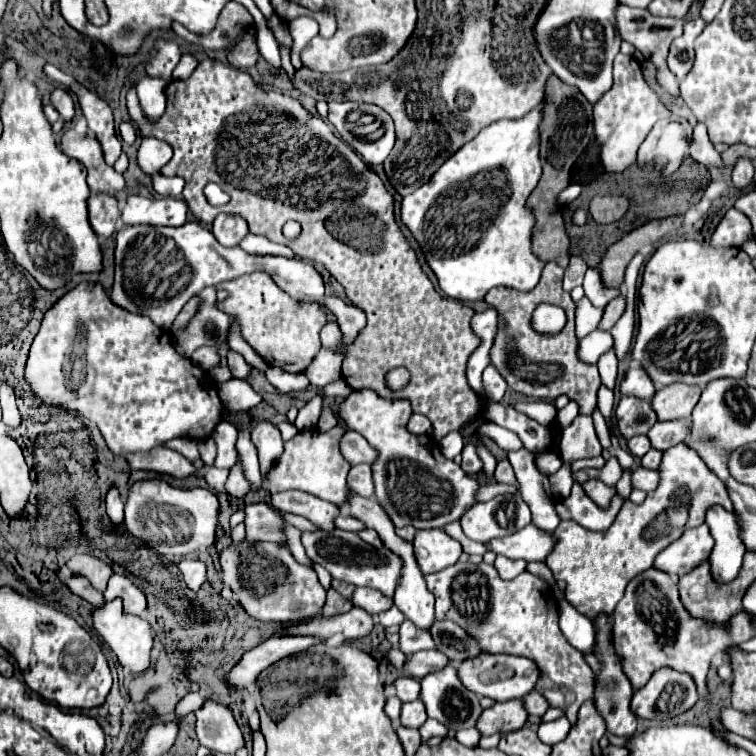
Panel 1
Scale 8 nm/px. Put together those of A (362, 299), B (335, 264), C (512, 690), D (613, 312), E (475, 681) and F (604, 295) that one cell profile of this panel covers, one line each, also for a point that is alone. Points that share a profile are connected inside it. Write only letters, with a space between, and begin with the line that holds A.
A B
C E
D
F

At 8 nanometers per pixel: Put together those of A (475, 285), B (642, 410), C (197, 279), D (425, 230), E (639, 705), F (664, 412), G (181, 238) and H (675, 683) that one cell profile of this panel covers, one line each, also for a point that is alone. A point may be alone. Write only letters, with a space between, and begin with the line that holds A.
A D
B
C G
E H
F

